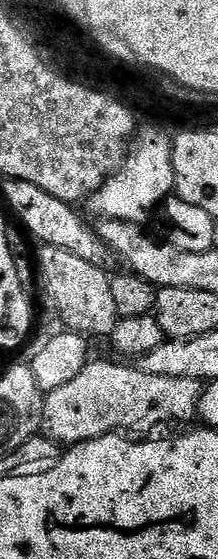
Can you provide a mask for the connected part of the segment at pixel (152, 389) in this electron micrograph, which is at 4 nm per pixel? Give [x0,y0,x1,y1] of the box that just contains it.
[41,361,202,445]

